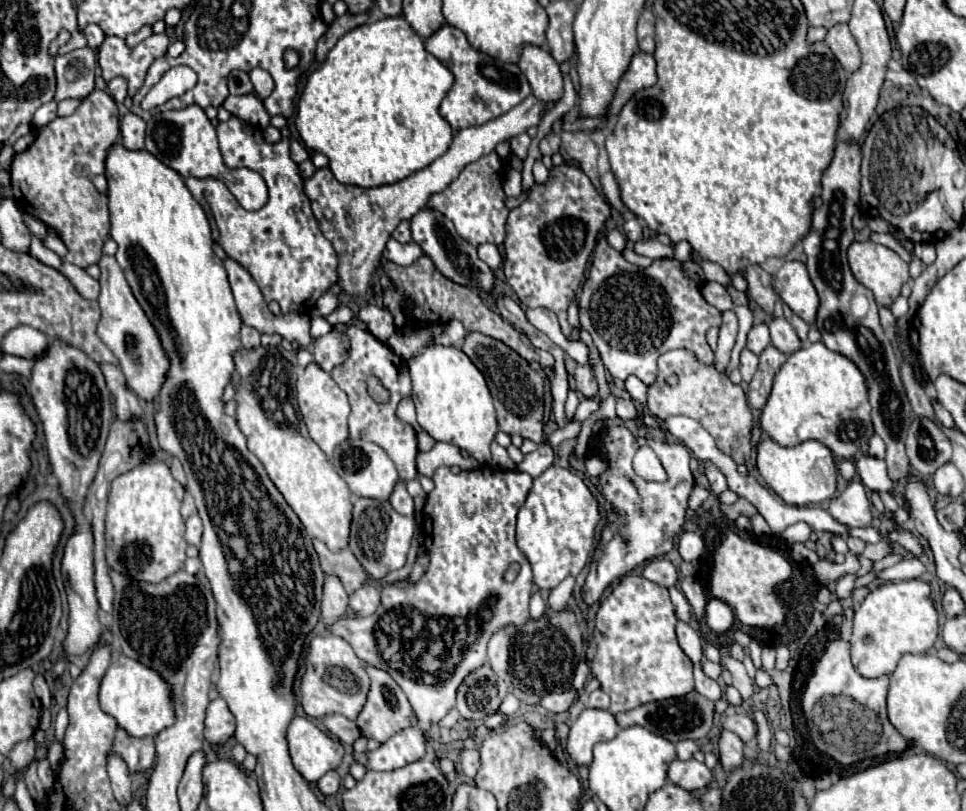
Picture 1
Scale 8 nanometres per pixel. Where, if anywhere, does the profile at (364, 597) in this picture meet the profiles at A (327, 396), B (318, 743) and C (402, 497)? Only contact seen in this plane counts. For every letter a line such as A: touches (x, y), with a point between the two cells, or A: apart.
A: apart
B: apart
C: apart

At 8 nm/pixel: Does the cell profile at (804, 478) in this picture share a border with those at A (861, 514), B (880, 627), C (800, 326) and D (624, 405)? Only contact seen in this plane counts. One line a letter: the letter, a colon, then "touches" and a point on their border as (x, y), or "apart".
A: touches (833, 496)
B: apart
C: apart
D: apart

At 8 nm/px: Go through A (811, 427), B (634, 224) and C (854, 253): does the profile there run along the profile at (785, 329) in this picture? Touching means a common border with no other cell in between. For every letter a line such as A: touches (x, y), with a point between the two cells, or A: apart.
A: touches (795, 350)
B: apart
C: apart

